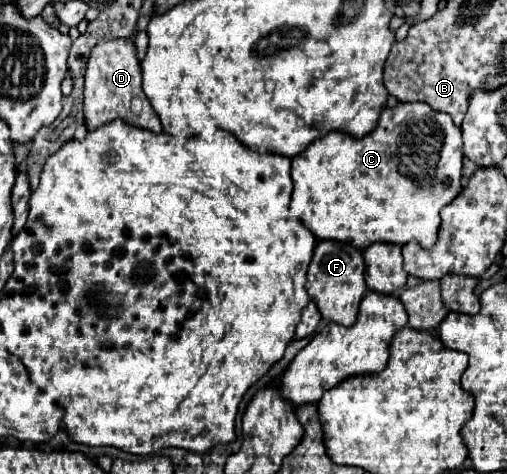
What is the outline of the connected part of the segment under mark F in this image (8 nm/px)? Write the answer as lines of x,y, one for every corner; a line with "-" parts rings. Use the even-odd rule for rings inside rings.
320,240
314,248
314,258
308,268
308,284
306,290
320,314
328,322
338,322
342,326
352,326
358,314
360,300
364,292
368,292
364,282
364,258
362,252
346,242

